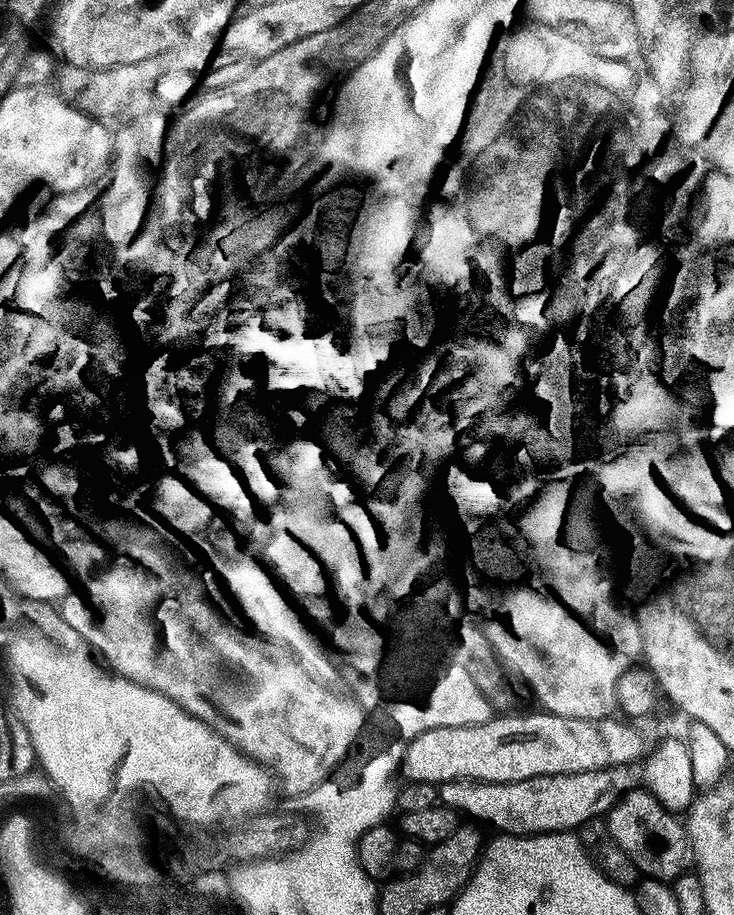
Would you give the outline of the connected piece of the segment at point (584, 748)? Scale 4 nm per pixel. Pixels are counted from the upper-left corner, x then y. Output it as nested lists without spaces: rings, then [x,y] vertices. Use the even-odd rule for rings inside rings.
[[[535,710],[536,712],[532,714],[514,714],[515,712],[506,712],[503,714],[498,714],[493,716],[491,719],[487,720],[486,722],[479,724],[478,726],[450,726],[450,727],[434,727],[433,730],[426,730],[423,731],[422,734],[416,735],[414,737],[411,737],[407,744],[408,746],[403,748],[401,756],[400,756],[400,772],[401,775],[404,774],[406,777],[404,777],[407,781],[410,781],[411,783],[418,783],[418,784],[431,784],[433,786],[439,786],[441,784],[445,784],[448,781],[458,781],[458,780],[470,780],[470,781],[478,781],[480,783],[486,783],[486,784],[505,784],[506,782],[516,782],[516,781],[525,781],[526,778],[534,778],[534,777],[544,777],[544,776],[553,776],[554,774],[570,774],[570,773],[586,773],[590,770],[598,770],[598,769],[606,769],[606,768],[614,768],[614,767],[625,767],[634,763],[637,763],[636,761],[644,752],[644,740],[641,736],[641,734],[632,726],[631,723],[628,723],[627,721],[618,719],[614,720],[612,716],[607,716],[602,719],[582,719],[582,718],[567,718],[563,717],[562,715],[554,715],[552,713],[548,713],[543,710]]]

